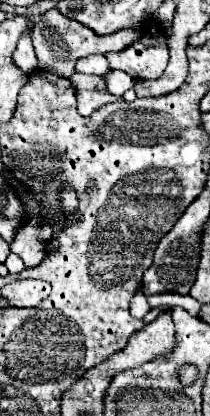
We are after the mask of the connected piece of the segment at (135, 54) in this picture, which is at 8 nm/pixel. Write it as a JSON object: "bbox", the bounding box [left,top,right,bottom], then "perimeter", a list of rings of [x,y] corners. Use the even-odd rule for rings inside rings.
{"bbox":[106,24,169,80],"perimeter":[[[146,24],[144,36],[134,42],[126,54],[108,52],[106,60],[110,68],[120,68],[128,72],[134,80],[156,80],[166,70],[169,60],[168,48],[164,48],[164,36],[158,24]]]}

